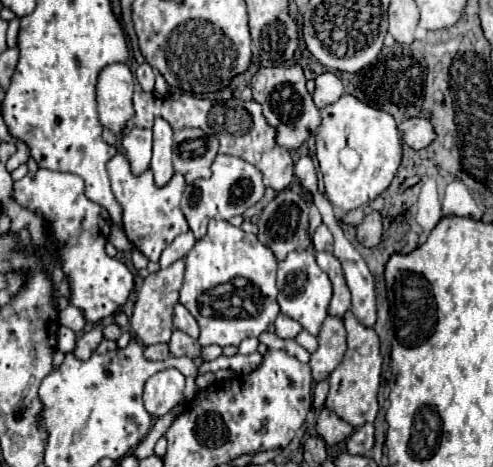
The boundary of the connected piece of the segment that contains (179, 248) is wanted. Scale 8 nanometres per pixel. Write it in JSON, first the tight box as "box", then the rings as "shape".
{"box":[159,230,195,268],"shape":[[[191,230],[185,232],[185,234],[181,234],[181,236],[177,236],[177,238],[163,250],[161,260],[159,260],[161,268],[167,268],[169,264],[173,264],[173,262],[179,260],[179,258],[185,258],[185,256],[191,252],[193,244],[195,244],[195,236],[193,236]]]}

